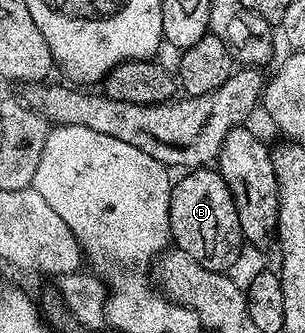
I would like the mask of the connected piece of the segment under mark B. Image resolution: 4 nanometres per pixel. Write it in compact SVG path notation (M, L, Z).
M210 166L196 167L174 180L169 201L169 225L174 246L193 257L205 269L231 269L239 259L239 250L245 247L241 225L229 185Z

